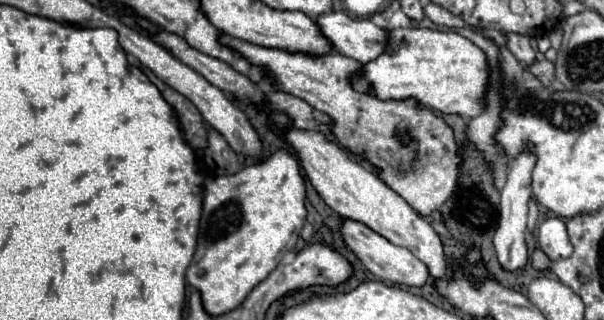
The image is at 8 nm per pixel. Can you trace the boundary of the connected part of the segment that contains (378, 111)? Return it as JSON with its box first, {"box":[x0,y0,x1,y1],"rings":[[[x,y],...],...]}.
{"box":[220,35,462,215],"rings":[[[222,35],[220,41],[240,51],[250,63],[264,65],[270,71],[276,89],[300,97],[314,109],[330,115],[334,119],[334,135],[338,143],[380,167],[384,183],[404,197],[420,215],[430,215],[450,199],[450,195],[454,195],[460,181],[462,157],[458,153],[460,147],[454,139],[452,127],[434,111],[422,109],[416,99],[380,101],[370,93],[352,89],[352,77],[362,75],[362,65],[356,59],[340,53],[324,57],[288,53],[252,45],[230,35]]]}

